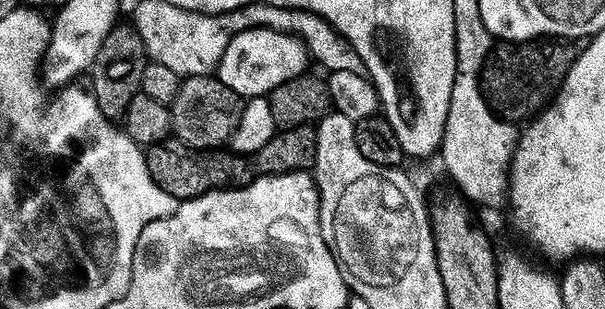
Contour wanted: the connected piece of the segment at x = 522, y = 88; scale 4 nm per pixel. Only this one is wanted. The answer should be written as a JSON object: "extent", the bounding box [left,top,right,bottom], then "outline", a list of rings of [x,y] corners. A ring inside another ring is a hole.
{"extent":[488,38,577,121],"outline":[[[545,38],[541,44],[536,44],[536,48],[520,48],[520,52],[508,52],[503,46],[497,47],[492,52],[496,58],[496,60],[492,60],[492,64],[500,64],[500,68],[496,68],[496,72],[488,72],[488,92],[492,92],[489,102],[492,111],[501,120],[531,121],[561,91],[564,79],[568,76],[572,63],[576,61],[577,49],[572,49],[568,44],[571,43],[564,38]]]}

